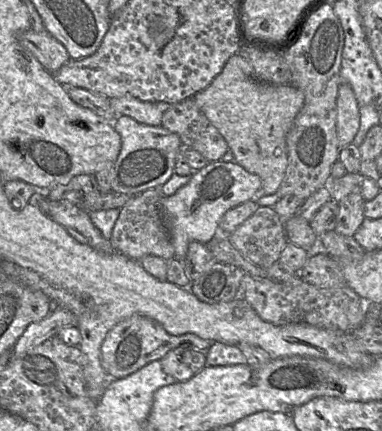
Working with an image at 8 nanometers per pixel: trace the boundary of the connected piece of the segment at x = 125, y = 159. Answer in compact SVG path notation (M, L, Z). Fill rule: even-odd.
M119 116L114 122L114 127L121 137L121 150L113 169L111 192L137 196L146 190L161 188L174 173L177 154L179 151L183 150L179 136L170 132L162 125L144 125L128 116Z

